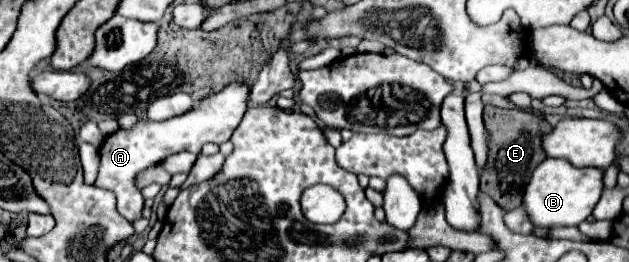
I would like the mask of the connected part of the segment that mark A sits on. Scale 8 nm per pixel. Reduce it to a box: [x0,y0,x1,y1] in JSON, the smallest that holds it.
[96,82,250,222]

